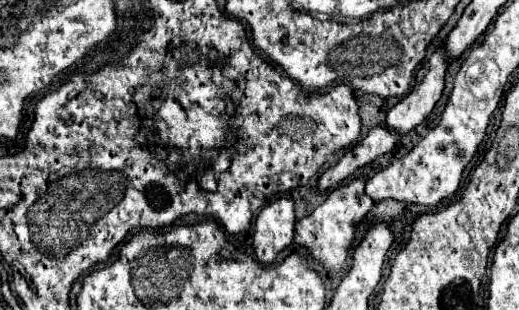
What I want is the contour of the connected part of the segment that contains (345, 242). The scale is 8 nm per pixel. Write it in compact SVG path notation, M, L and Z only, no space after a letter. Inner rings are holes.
M355 177L349 183L339 185L337 189L333 189L327 195L327 199L311 215L297 221L297 225L295 225L295 243L305 247L311 253L311 257L319 265L323 265L329 273L337 273L345 267L357 223L369 213L371 207L373 207L373 199L369 199L365 195L365 179Z

